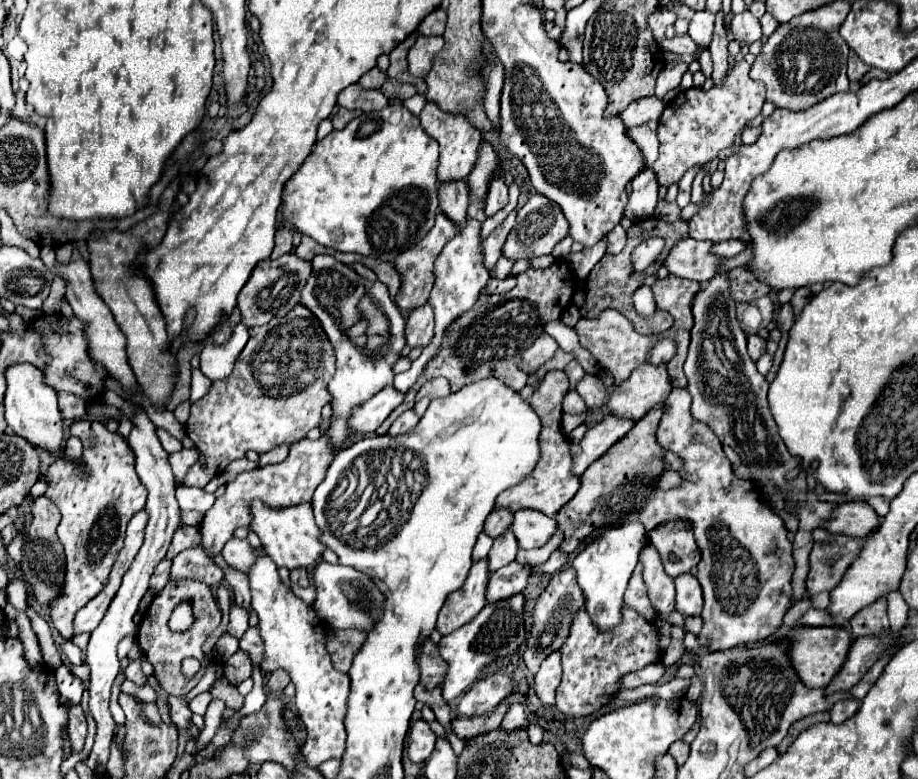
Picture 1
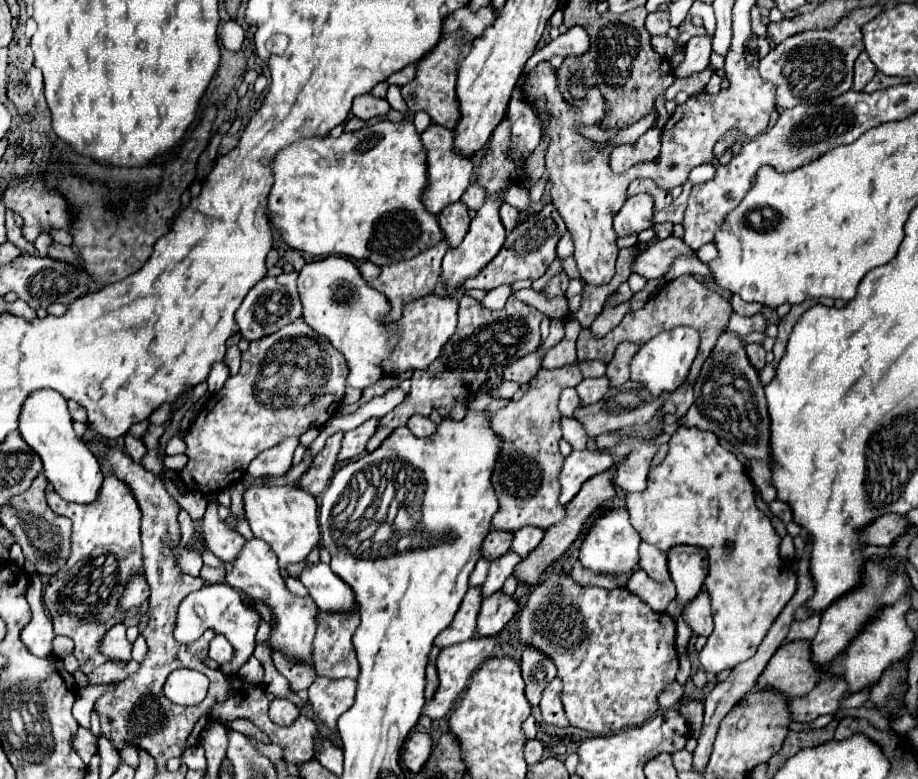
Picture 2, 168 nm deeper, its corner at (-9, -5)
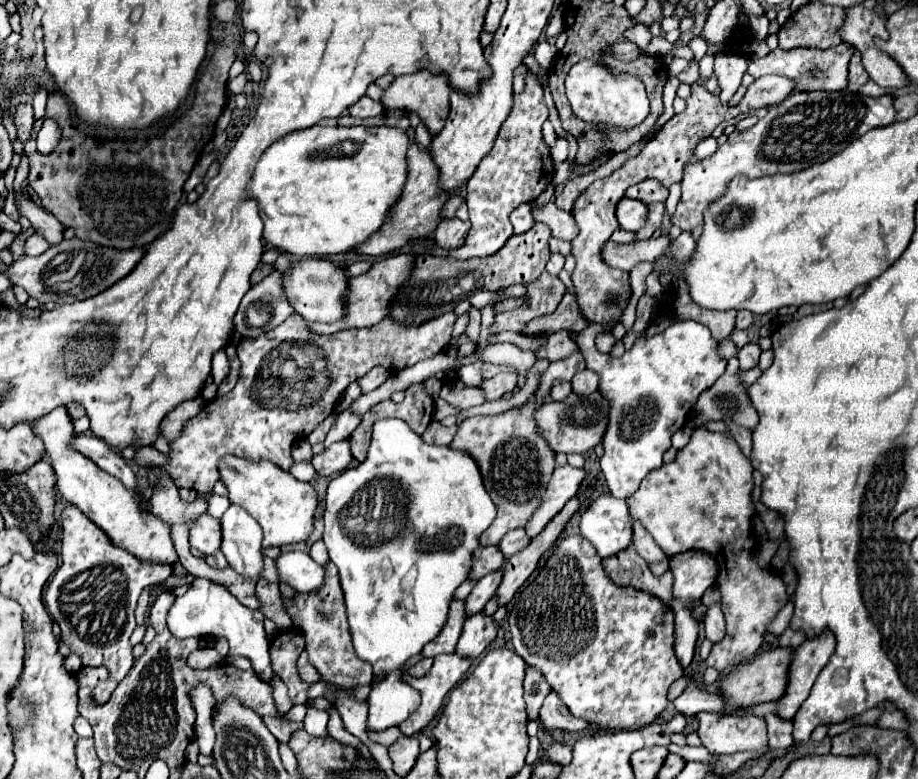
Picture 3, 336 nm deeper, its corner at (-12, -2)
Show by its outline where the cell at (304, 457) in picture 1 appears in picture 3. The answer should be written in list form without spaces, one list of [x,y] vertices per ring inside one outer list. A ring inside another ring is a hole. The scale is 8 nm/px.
[[[350,410],[342,412],[342,414],[336,418],[334,426],[330,428],[330,432],[328,432],[326,440],[324,440],[324,446],[328,448],[332,442],[338,442],[338,440],[342,440],[342,438],[348,438],[358,424],[360,424],[360,416],[352,414]]]

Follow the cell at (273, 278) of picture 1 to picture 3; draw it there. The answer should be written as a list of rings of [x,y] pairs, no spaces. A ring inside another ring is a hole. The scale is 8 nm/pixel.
[[[272,272],[246,292],[234,316],[236,332],[246,338],[256,338],[260,336],[260,332],[274,330],[294,314],[294,308],[286,298],[282,282],[284,274]]]

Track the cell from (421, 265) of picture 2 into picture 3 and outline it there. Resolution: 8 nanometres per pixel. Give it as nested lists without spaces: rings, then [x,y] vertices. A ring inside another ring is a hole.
[[[416,254],[388,256],[388,258],[374,262],[370,272],[350,278],[350,292],[348,292],[348,300],[346,300],[346,306],[348,306],[346,320],[342,320],[342,324],[308,324],[310,330],[318,332],[318,334],[332,334],[332,332],[346,330],[346,328],[370,328],[370,326],[378,324],[390,312],[390,304],[394,304],[392,300],[398,296],[398,290],[406,284],[406,280],[410,280],[416,258],[418,258]]]

